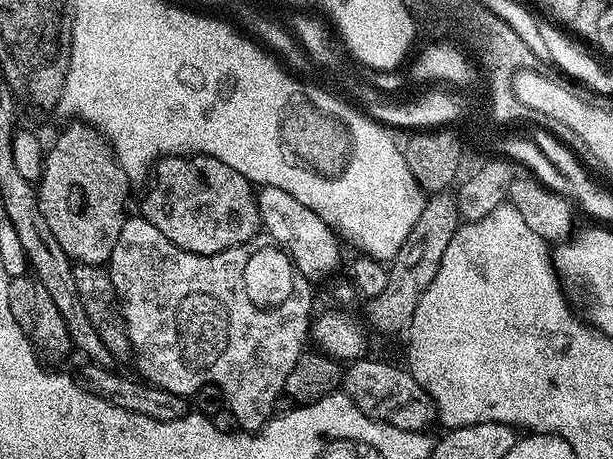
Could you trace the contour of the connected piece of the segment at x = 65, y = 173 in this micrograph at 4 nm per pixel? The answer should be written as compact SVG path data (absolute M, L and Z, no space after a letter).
M72 121L68 128L56 139L53 147L47 148L44 156L44 172L40 174L38 198L42 217L46 217L46 225L54 232L54 237L62 249L77 264L85 263L95 267L107 264L114 253L114 245L118 242L118 233L122 233L122 225L126 218L124 206L128 203L130 184L122 165L112 151L112 144L100 134L99 130L83 121Z

